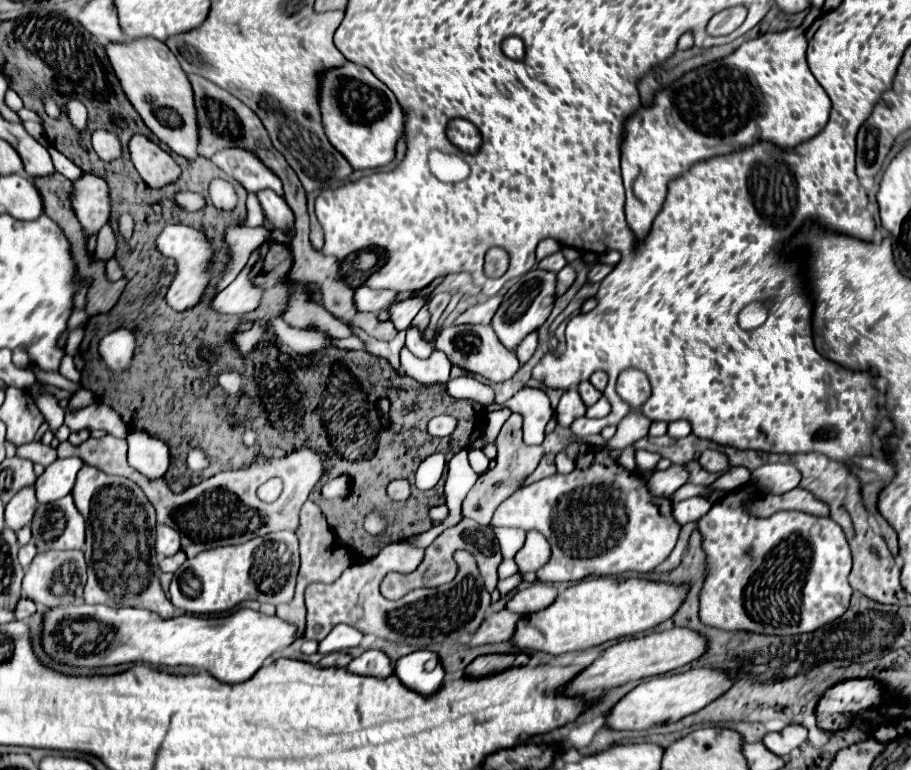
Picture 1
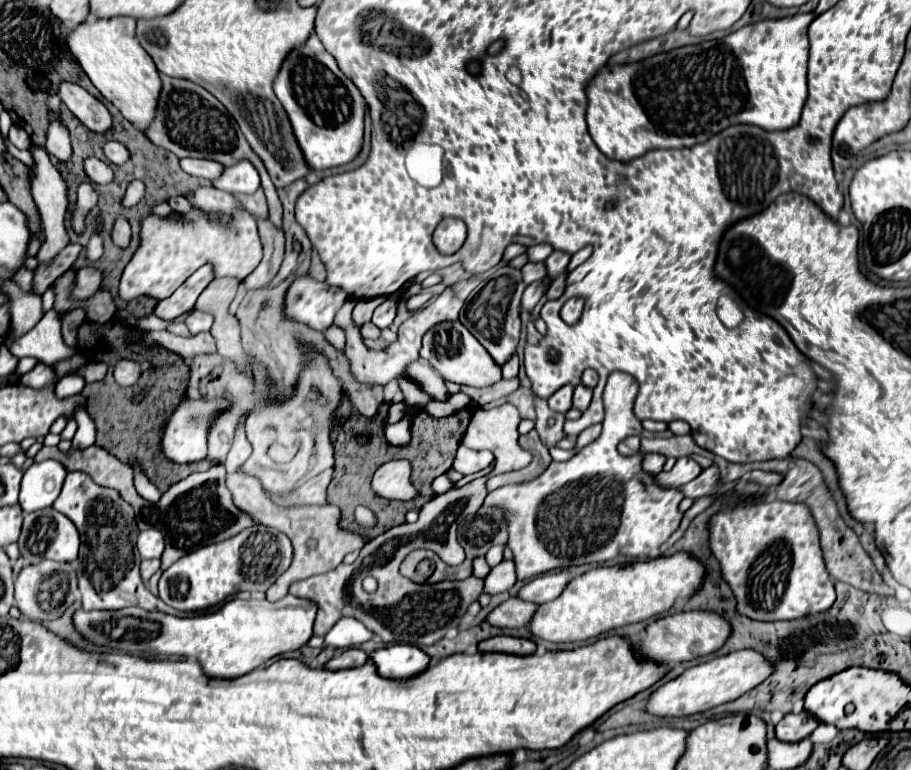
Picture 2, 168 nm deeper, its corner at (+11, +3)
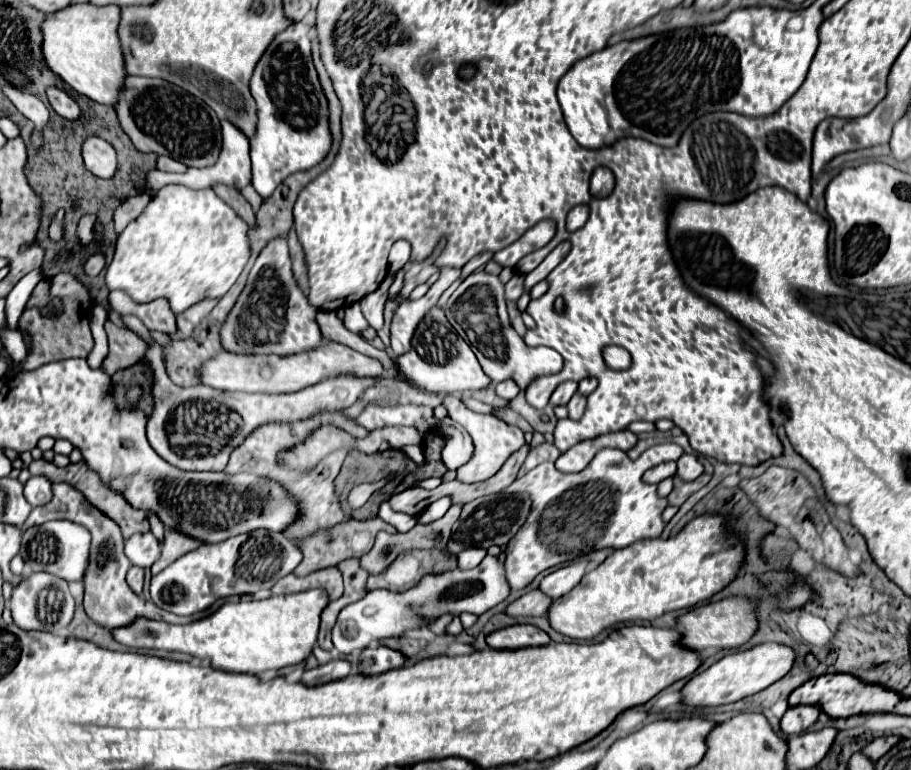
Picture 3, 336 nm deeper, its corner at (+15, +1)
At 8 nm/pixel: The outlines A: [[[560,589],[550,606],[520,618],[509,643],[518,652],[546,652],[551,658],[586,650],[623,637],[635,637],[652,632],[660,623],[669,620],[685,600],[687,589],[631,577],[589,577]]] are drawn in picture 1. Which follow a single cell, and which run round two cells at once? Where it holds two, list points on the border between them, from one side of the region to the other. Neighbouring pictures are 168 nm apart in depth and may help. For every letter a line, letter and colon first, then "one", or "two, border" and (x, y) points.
A: one

